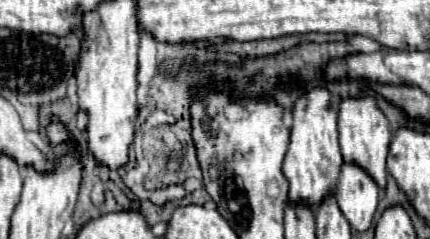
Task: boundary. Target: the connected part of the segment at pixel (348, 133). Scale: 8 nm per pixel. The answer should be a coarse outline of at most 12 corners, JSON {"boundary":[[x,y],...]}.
{"boundary":[[375,97],[341,99],[343,159],[385,189],[391,127]]}

